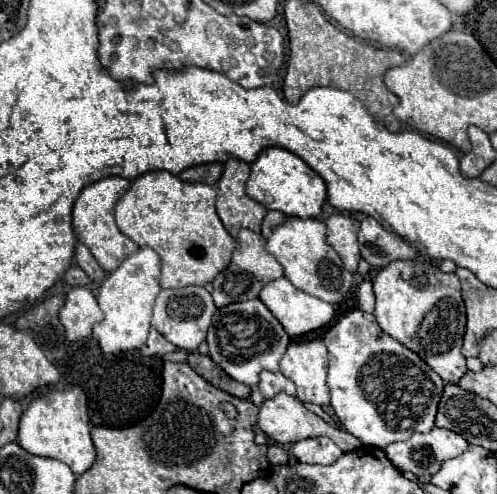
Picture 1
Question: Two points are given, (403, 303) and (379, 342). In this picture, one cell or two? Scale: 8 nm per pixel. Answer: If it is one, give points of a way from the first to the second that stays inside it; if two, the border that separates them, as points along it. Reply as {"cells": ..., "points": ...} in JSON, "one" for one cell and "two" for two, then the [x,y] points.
{"cells":"two","points":[[373,313],[384,333],[387,333],[396,341],[408,347],[410,351],[417,353],[440,375],[445,384]]}

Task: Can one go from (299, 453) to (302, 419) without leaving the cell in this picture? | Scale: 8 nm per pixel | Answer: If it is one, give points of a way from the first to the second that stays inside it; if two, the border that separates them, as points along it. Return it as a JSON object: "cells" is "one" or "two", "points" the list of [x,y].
{"cells":"two","points":[[289,447],[291,444],[302,441],[302,439],[324,436],[332,439],[343,450],[343,453]]}

